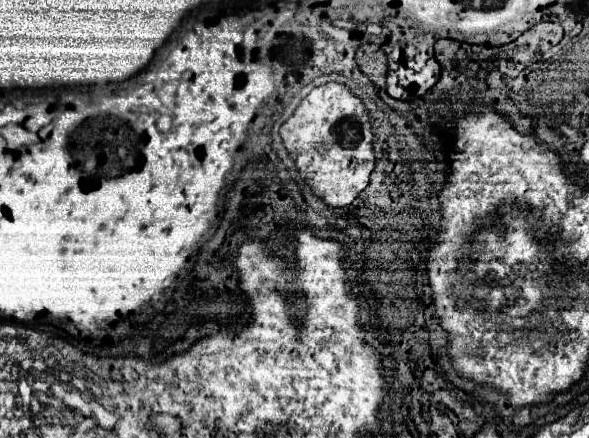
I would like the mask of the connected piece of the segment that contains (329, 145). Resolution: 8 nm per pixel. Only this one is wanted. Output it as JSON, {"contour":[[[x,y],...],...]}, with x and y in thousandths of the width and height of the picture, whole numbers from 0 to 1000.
{"contour":[[[552,189],[535,199],[504,244],[504,253],[474,295],[480,331],[491,358],[501,368],[508,400],[525,422],[525,432],[545,450],[559,473],[589,473],[599,454],[626,422],[626,400],[637,381],[633,358],[633,304],[626,281],[626,258],[610,221],[603,221],[586,194]]]}

